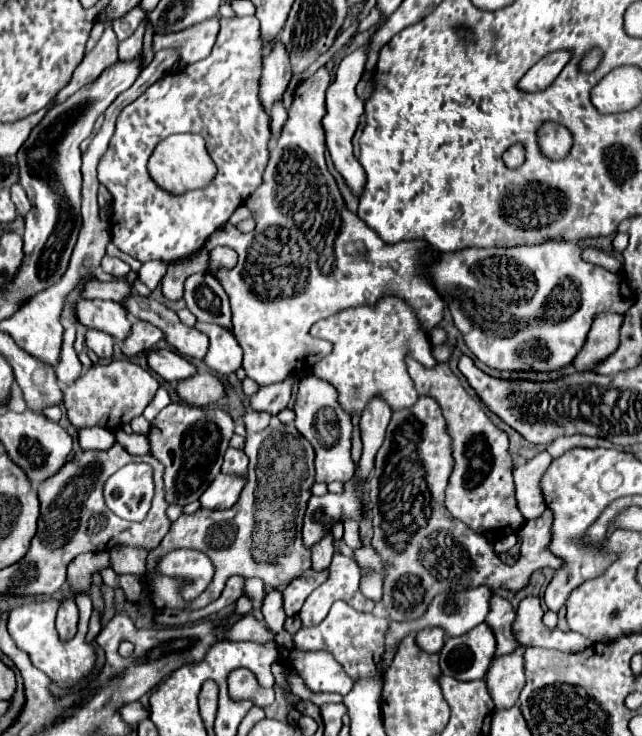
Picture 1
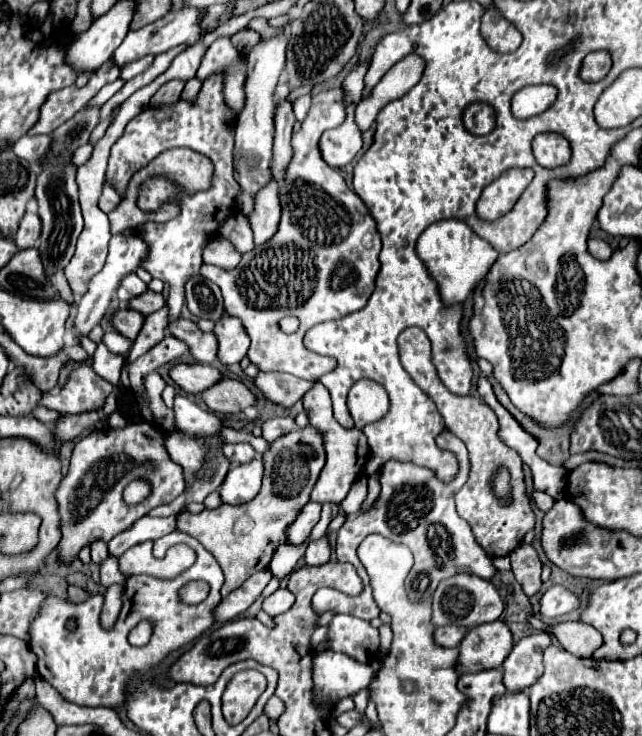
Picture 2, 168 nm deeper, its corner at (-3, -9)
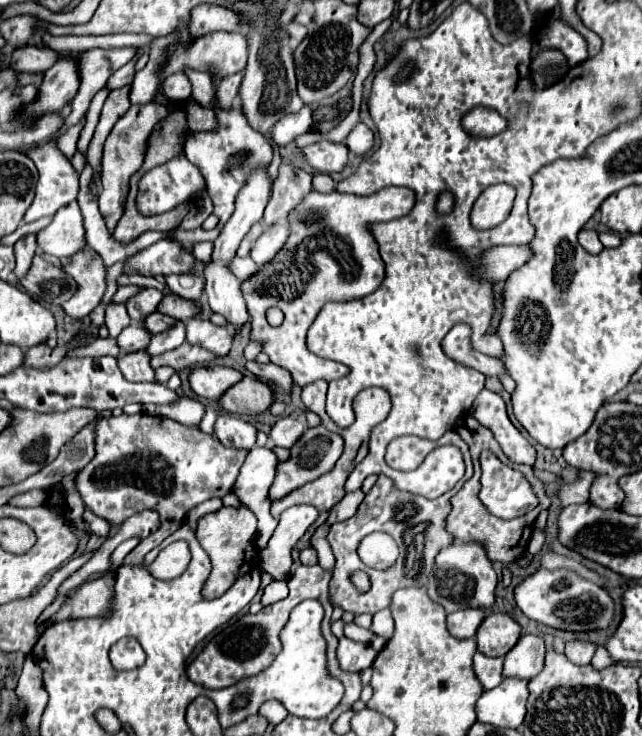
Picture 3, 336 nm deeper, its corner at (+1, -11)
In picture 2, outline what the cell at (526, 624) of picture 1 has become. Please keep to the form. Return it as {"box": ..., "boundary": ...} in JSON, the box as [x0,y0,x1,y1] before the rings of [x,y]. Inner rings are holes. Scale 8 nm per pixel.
{"box":[510,543,542,595],"boundary":[[[522,543],[514,553],[510,553],[510,559],[512,559],[512,573],[516,581],[522,585],[526,595],[534,595],[542,585],[540,581],[542,565],[536,549],[528,543]]]}

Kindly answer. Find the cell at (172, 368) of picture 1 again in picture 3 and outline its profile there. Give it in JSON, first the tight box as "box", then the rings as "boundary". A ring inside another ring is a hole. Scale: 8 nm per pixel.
{"box":[190,367,242,399],"boundary":[[[196,367],[190,371],[190,389],[204,399],[218,399],[228,387],[238,383],[242,375],[230,367]]]}

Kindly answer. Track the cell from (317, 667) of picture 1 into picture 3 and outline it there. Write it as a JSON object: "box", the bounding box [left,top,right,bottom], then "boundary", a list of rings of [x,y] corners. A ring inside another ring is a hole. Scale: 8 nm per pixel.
{"box":[338,637,374,671],"boundary":[[[342,637],[338,641],[338,663],[344,667],[344,671],[364,671],[374,663],[374,649],[370,645],[362,645],[356,641],[350,641]]]}

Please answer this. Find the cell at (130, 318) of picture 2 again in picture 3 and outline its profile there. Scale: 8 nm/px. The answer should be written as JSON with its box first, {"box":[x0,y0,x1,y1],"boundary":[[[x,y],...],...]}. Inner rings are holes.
{"box":[142,311,174,333],"boundary":[[[156,311],[154,315],[148,315],[148,317],[142,321],[142,325],[146,325],[146,331],[150,331],[150,333],[166,331],[172,323],[174,323],[174,319],[172,319],[172,317],[162,315],[162,313],[158,313],[158,311]]]}

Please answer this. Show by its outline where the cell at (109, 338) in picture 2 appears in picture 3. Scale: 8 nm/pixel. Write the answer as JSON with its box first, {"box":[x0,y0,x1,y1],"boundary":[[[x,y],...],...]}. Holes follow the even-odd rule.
{"box":[116,325,150,353],"boundary":[[[130,325],[122,329],[122,333],[116,337],[116,343],[122,353],[132,353],[132,351],[148,347],[150,333],[142,325]]]}

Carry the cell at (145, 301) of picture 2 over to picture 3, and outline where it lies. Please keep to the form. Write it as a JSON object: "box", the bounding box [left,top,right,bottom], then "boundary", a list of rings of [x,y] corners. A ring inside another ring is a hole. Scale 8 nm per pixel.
{"box":[158,295,198,321],"boundary":[[[164,295],[162,303],[158,303],[158,311],[164,315],[170,315],[174,319],[182,319],[182,321],[188,321],[190,317],[194,317],[198,313],[198,309],[194,307],[192,301],[186,301],[178,295]]]}

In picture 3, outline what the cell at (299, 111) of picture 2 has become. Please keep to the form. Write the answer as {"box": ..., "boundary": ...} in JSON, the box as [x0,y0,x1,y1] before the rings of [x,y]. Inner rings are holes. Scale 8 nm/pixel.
{"box":[272,105,312,145],"boundary":[[[304,105],[298,113],[288,113],[284,115],[274,127],[272,127],[272,137],[278,145],[286,145],[294,141],[298,135],[306,133],[312,125],[312,107]]]}

